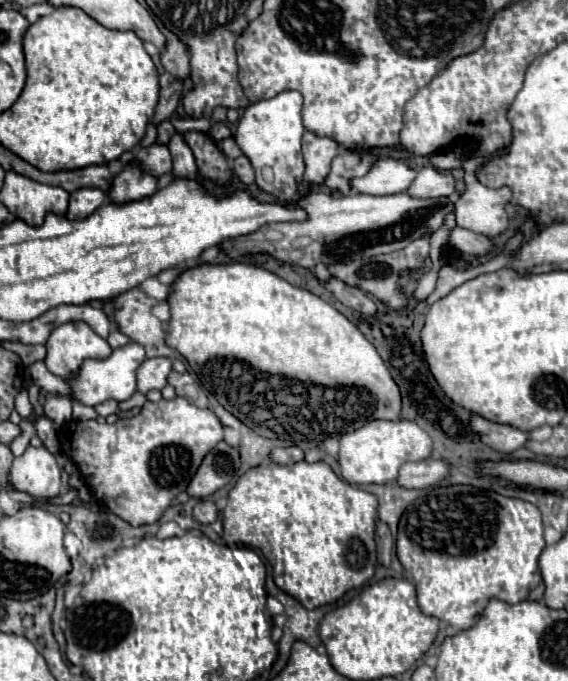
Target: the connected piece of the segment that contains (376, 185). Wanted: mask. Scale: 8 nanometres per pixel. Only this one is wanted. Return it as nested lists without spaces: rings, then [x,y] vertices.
[[[386,158],[386,160],[380,160],[364,178],[354,180],[352,188],[372,196],[398,194],[410,188],[416,174],[418,174],[418,168],[408,164],[406,160]]]

